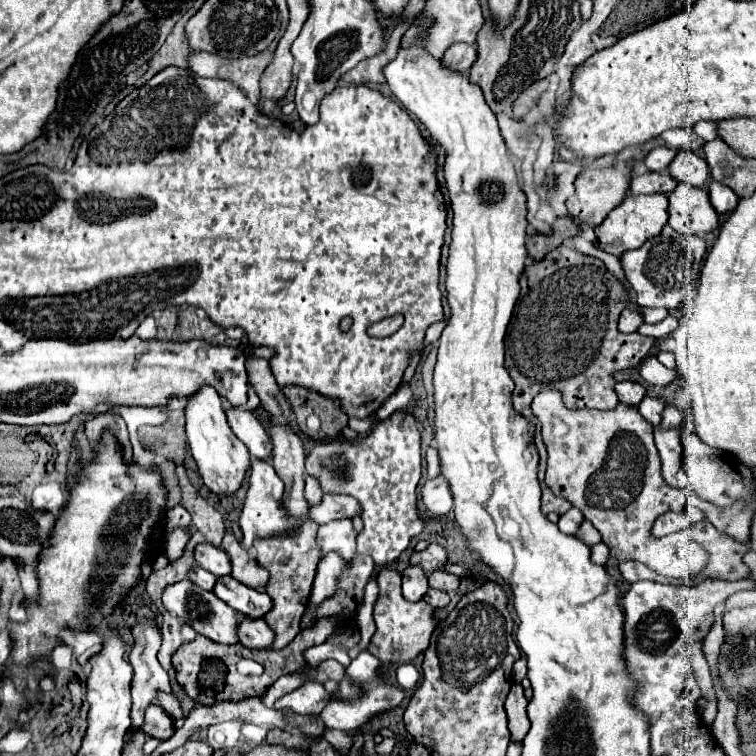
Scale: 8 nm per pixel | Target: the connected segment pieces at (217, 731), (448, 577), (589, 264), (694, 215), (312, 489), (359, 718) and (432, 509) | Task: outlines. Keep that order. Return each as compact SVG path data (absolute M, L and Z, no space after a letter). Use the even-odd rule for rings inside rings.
M224 722L224 724L216 724L208 730L208 744L214 750L232 750L238 748L240 744L240 728L244 724L242 722Z
M434 570L432 574L428 574L428 582L430 582L430 588L438 588L442 592L454 594L458 590L460 578L450 574L450 572L446 572L446 570Z
M566 246L554 248L542 262L532 262L520 276L520 296L514 306L512 320L506 332L506 368L516 384L512 402L514 408L530 418L530 402L544 388L556 388L564 394L568 408L596 408L612 410L618 404L614 392L614 374L618 370L634 368L650 352L654 338L646 338L638 332L622 334L616 324L618 316L626 306L626 290L606 270L604 262L570 250Z
M678 184L668 202L668 224L676 234L704 236L718 228L718 214L710 206L704 188Z
M310 476L306 478L306 500L308 500L310 506L314 506L314 504L318 504L322 500L322 490L320 490L318 482L314 478L310 478Z
M368 650L360 652L352 662L350 666L346 666L346 676L348 680L358 688L358 698L354 702L328 702L326 708L322 710L320 718L322 722L328 726L328 728L338 729L343 731L358 730L360 726L364 726L370 718L378 716L378 714L384 714L392 708L396 708L402 698L404 698L404 692L400 688L394 688L384 676L382 676L382 662L378 658L374 658L374 654L370 654Z
M436 476L434 480L426 480L422 486L422 502L430 516L444 516L452 510L452 496L450 486L442 476Z

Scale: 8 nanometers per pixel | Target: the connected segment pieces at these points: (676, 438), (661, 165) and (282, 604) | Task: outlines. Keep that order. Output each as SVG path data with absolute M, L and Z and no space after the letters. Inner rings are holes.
M680 426L672 430L654 430L656 448L662 458L662 474L664 480L674 488L686 488L690 482L686 478L686 472L682 470L682 438L680 438Z
M658 146L658 148L654 148L654 150L648 152L648 156L644 158L644 164L646 164L646 168L650 172L662 172L668 166L670 158L674 158L674 154L676 154L676 150Z
M306 520L294 538L278 536L278 538L266 538L254 542L254 548L258 550L258 564L270 572L266 594L272 598L274 608L264 618L268 626L276 632L276 640L274 640L276 648L288 646L294 640L294 636L300 632L300 620L306 612L316 566L320 562L316 550L316 528L318 528L316 522Z

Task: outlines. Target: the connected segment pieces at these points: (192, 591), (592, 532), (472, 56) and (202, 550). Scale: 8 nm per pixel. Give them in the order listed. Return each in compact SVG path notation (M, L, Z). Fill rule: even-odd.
M190 580L184 582L176 582L172 586L168 586L164 590L164 608L172 614L176 614L184 624L192 626L198 634L218 642L218 644L238 644L238 634L236 628L240 624L238 612L230 610L230 606L226 606L226 602L222 602L214 592L206 592L202 588L198 588L196 584L192 584Z
M584 520L582 522L582 526L578 528L578 532L574 534L578 540L582 540L586 546L594 546L594 544L598 544L600 542L600 534L598 534L598 530L592 526L592 522L588 522L588 520Z
M454 44L444 52L444 64L460 74L468 74L470 66L476 62L478 50L472 44Z
M200 544L200 546L196 546L194 558L196 558L198 566L202 566L204 570L212 572L212 574L218 576L218 578L228 576L228 574L232 572L228 554L226 554L222 548L216 548L216 546L212 546L212 544Z

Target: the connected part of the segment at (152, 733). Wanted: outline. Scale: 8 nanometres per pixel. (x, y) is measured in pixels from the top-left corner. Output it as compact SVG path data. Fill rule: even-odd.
M148 706L146 708L146 716L144 716L144 724L140 726L140 730L156 740L168 740L174 734L174 722L170 720L170 716L162 710L162 706Z

